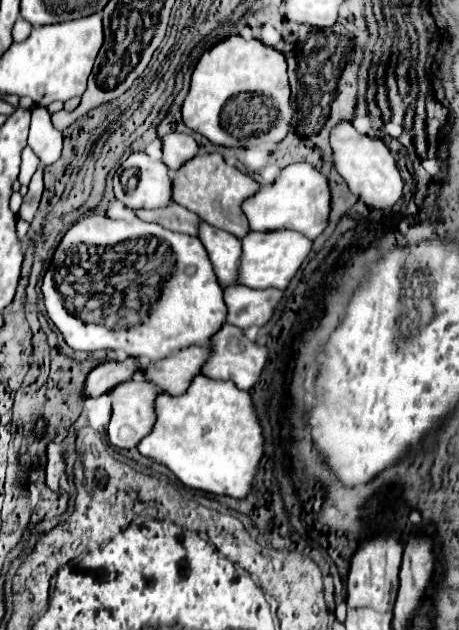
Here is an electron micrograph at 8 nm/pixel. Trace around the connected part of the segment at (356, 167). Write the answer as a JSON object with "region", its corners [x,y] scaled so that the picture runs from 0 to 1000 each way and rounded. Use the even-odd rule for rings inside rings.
{"region":[[[741,195],[723,205],[719,227],[728,237],[728,262],[736,275],[793,325],[828,335],[850,335],[880,316],[880,287],[871,281],[863,256],[850,237],[828,221],[780,211],[763,195]]]}

